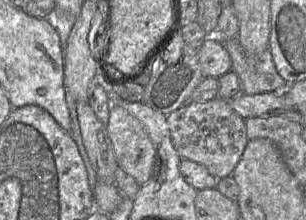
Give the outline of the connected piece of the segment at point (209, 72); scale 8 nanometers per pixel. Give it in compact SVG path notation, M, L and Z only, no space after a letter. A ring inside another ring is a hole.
M207 38L198 48L198 63L204 77L220 77L231 71L232 62L224 43Z

